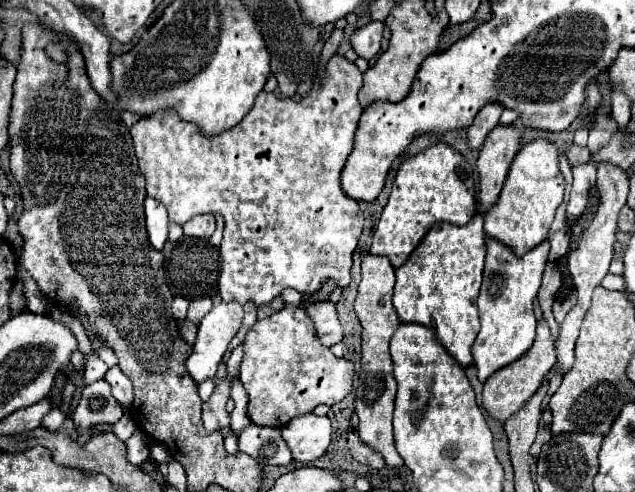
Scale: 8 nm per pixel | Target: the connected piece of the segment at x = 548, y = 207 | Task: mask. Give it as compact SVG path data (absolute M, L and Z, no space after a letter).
M534 140L524 144L516 154L504 188L494 202L492 210L484 212L484 232L488 238L500 240L516 256L524 256L528 250L548 238L550 224L556 208L564 200L564 176L558 168L558 150L552 142Z

